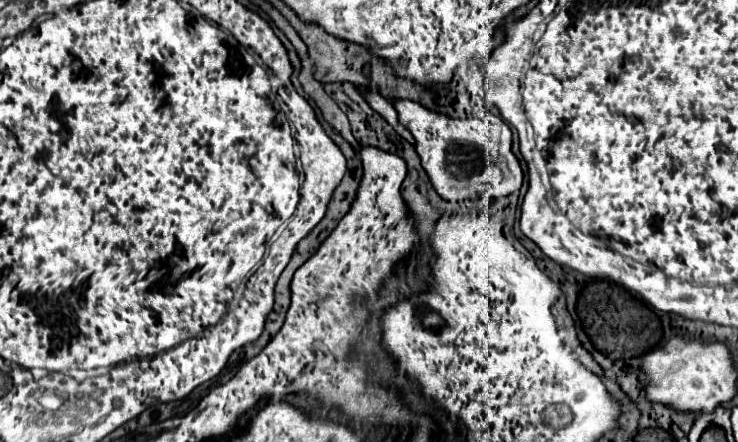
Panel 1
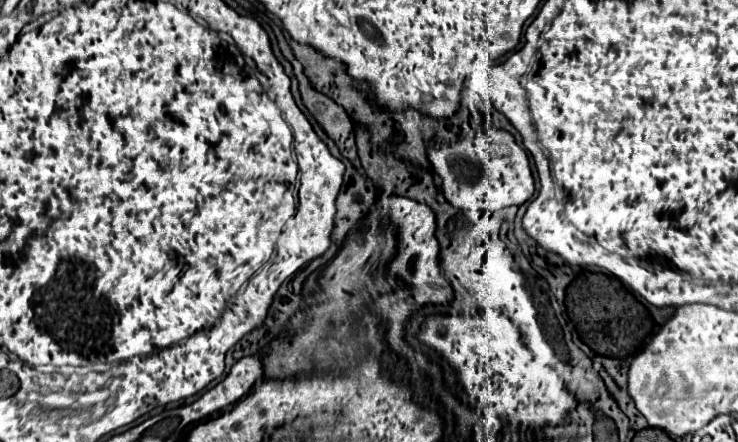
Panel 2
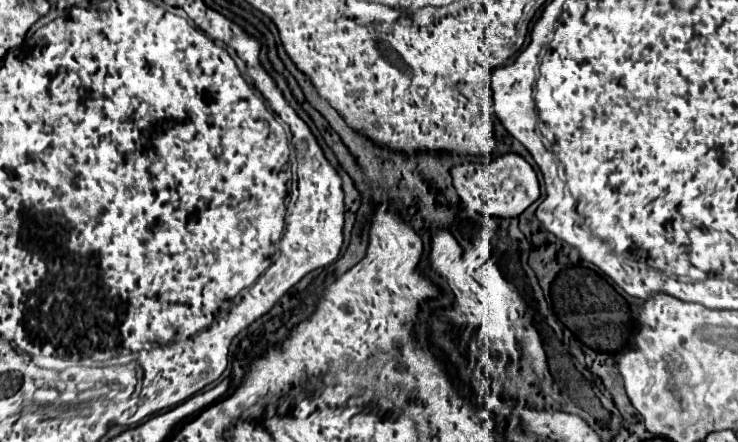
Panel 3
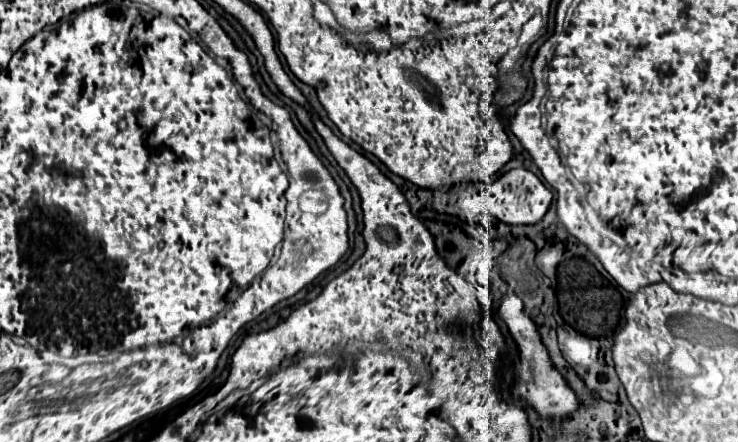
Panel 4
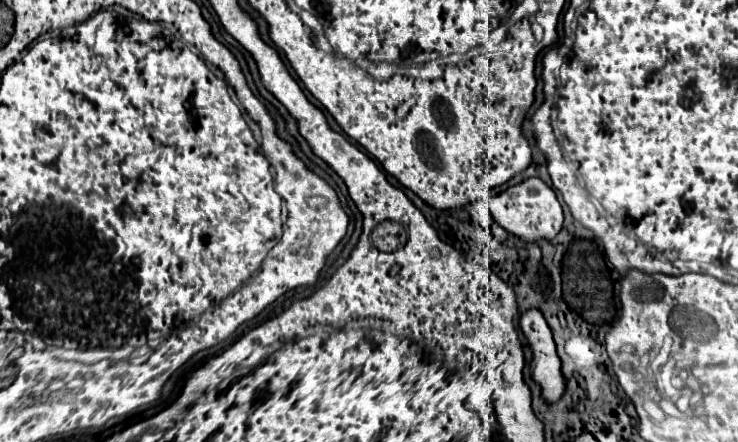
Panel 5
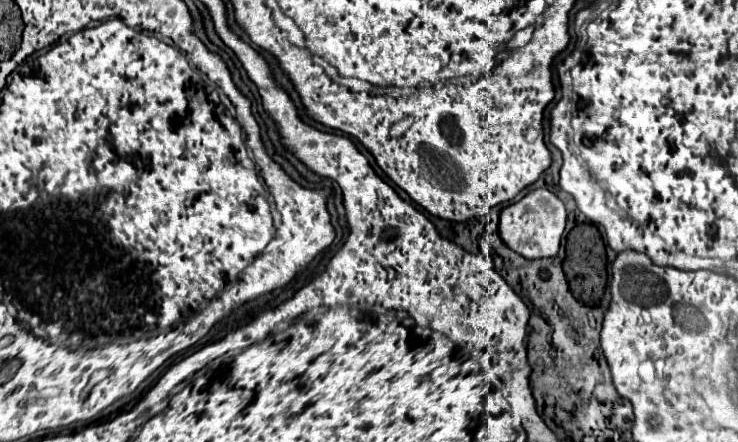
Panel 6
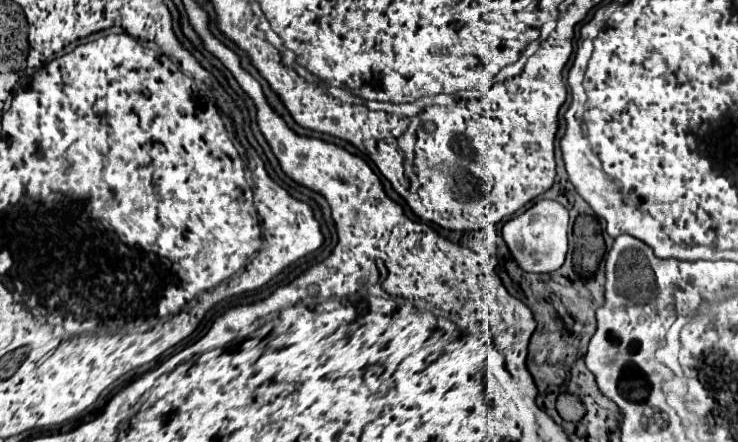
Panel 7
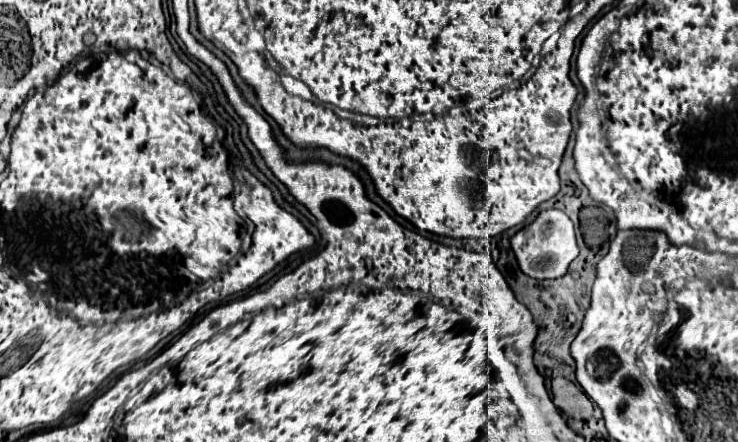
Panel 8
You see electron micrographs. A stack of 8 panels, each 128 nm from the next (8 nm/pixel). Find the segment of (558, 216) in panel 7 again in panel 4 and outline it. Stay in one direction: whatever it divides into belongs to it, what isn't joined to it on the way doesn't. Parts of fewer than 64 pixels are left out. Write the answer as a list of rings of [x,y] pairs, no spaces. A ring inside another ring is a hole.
[[[520,168],[520,170],[510,170],[498,180],[494,180],[486,188],[486,192],[480,194],[480,204],[482,210],[494,216],[498,222],[512,224],[512,226],[536,224],[546,216],[548,208],[552,206],[552,192],[542,184],[542,180],[536,174]]]

